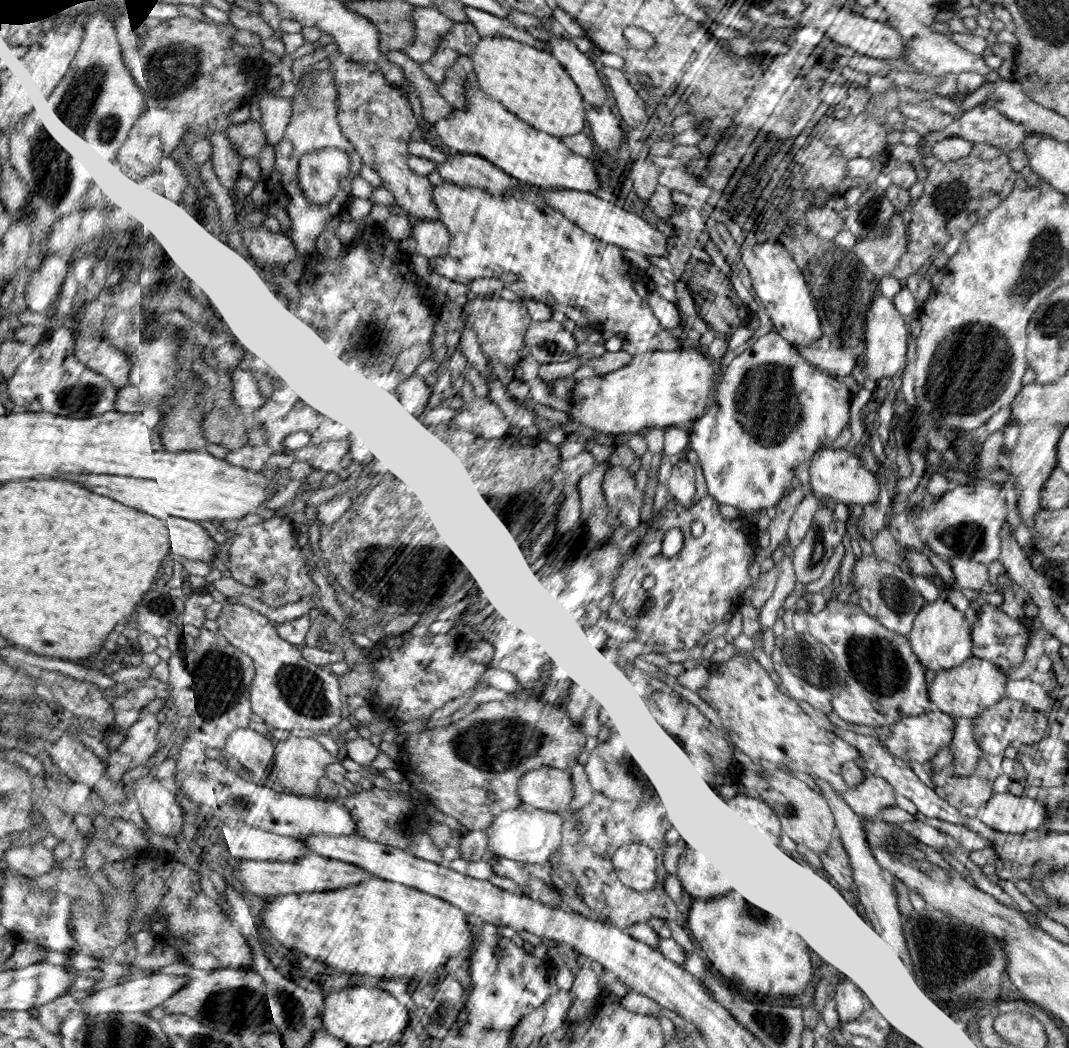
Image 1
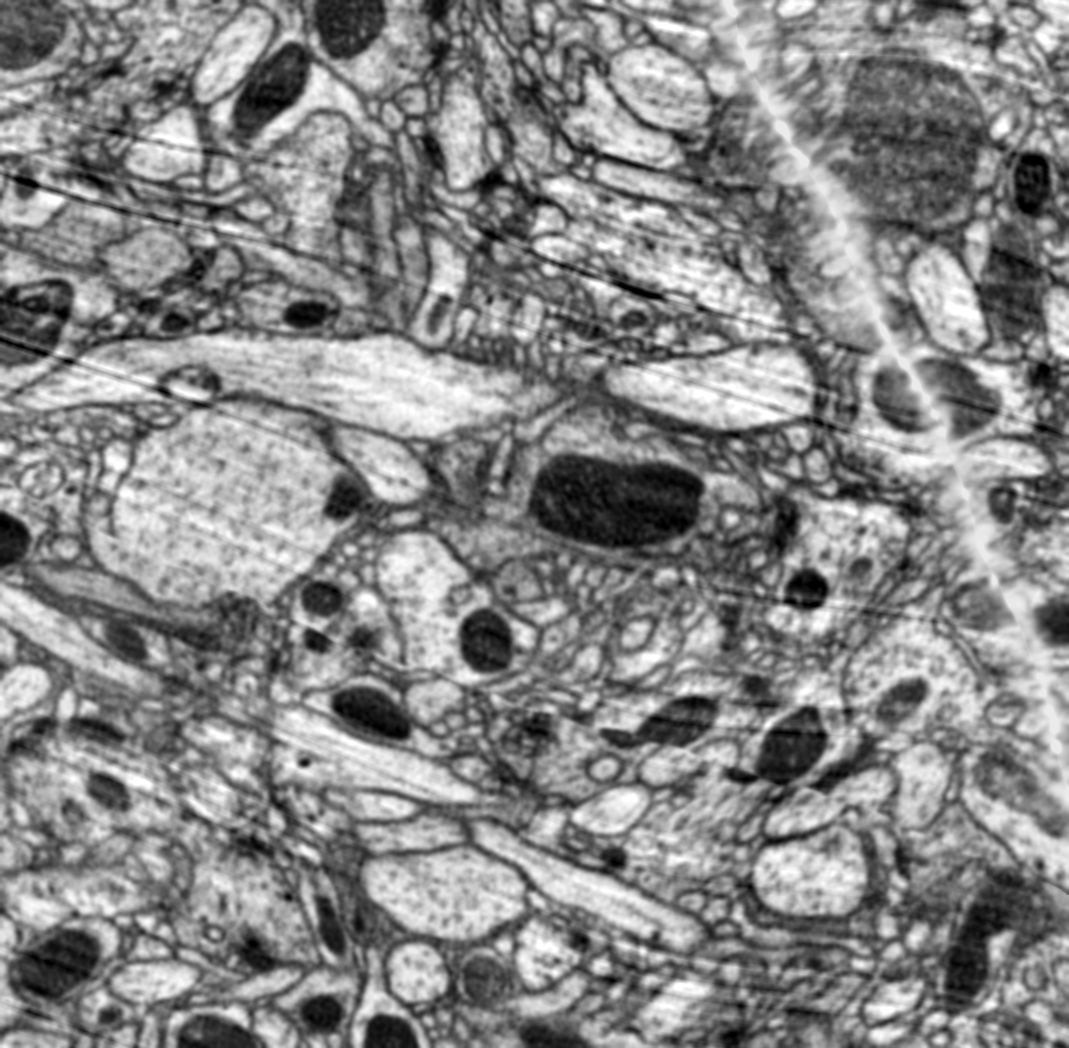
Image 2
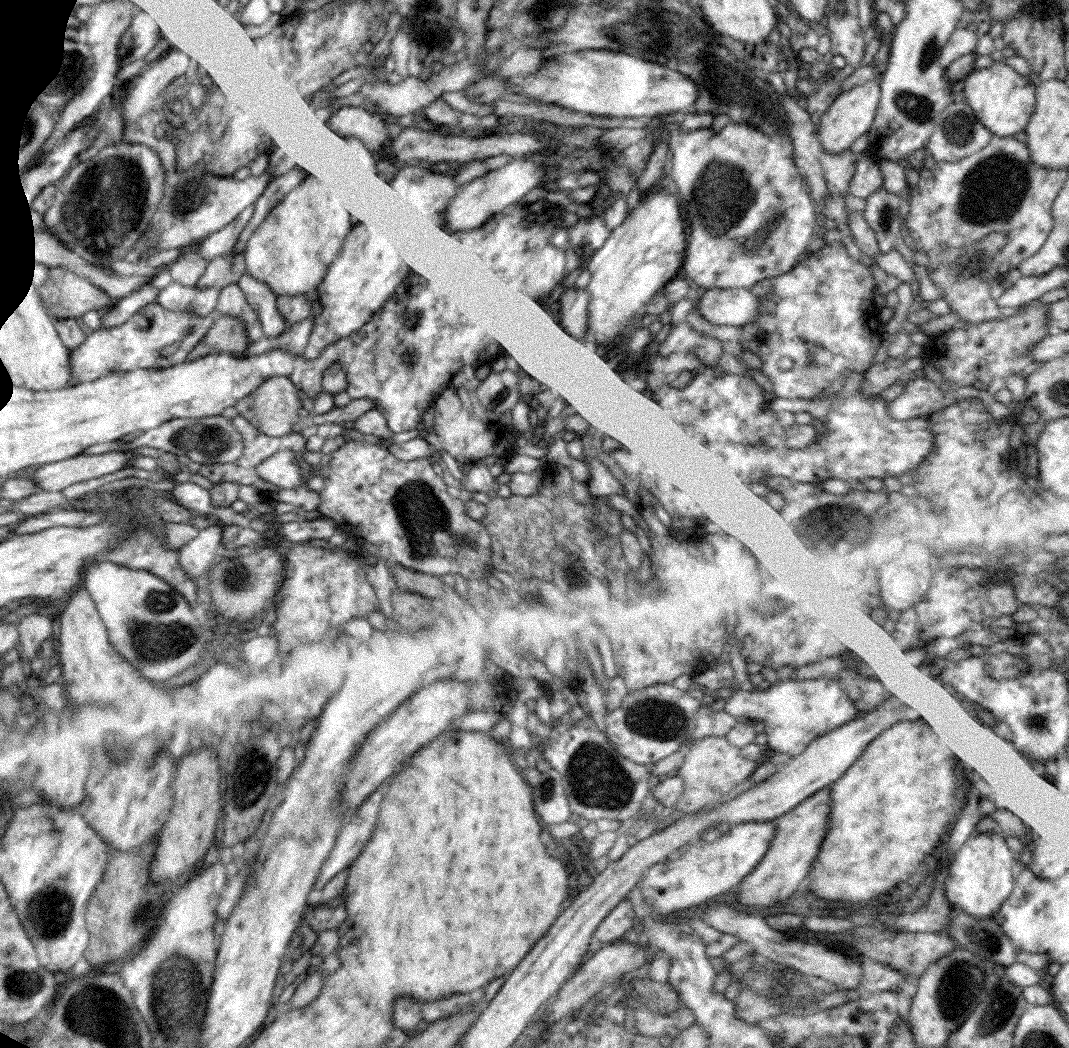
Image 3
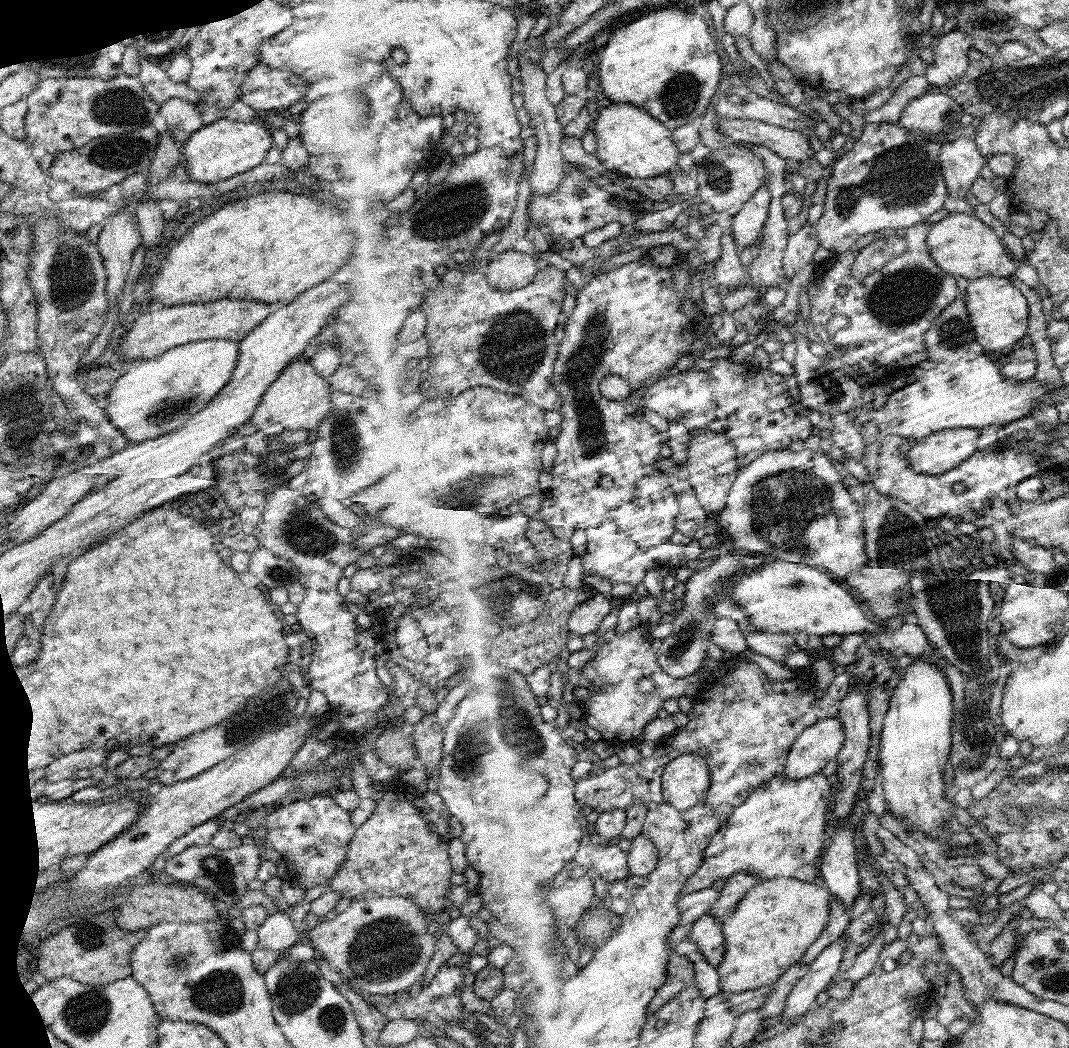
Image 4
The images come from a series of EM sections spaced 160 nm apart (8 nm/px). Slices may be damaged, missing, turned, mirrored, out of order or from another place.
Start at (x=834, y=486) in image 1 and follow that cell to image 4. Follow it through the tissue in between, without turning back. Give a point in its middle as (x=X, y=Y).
(x=939, y=451)

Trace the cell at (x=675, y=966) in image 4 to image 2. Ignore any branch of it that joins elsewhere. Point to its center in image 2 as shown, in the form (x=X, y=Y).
(x=513, y=10)

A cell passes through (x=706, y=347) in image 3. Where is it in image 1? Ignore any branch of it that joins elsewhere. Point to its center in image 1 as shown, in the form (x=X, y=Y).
(x=623, y=505)

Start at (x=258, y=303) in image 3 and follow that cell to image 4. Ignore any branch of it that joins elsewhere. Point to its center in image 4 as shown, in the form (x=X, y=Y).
(x=706, y=932)

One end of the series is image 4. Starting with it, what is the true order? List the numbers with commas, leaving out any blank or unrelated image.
4, 3, 1, 2

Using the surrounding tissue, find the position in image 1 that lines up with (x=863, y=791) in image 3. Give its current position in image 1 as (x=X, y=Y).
(x=357, y=897)

